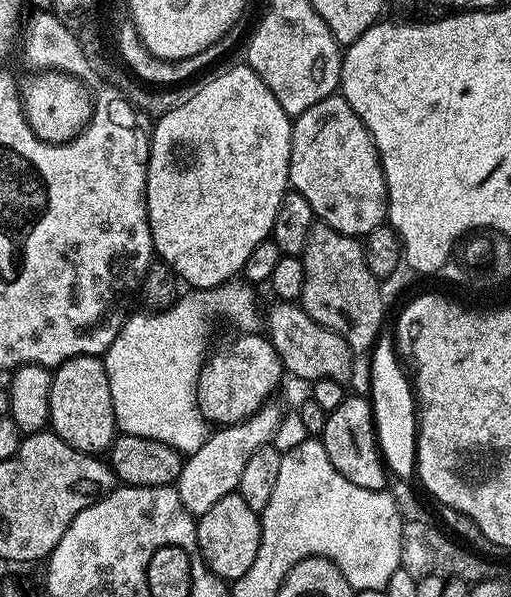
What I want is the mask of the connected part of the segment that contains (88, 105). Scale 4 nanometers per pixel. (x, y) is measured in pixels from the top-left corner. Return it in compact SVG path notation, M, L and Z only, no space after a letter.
M37 71L20 90L21 104L25 106L25 118L31 131L41 141L63 145L80 135L93 116L94 98L84 89L82 82L64 71Z

